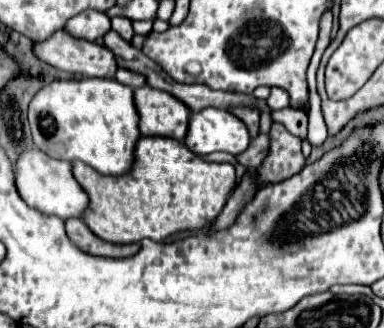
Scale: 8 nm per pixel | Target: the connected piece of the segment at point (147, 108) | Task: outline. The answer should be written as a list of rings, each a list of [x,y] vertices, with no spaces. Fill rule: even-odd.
[[[145,86],[135,90],[135,106],[141,116],[139,130],[143,136],[185,140],[191,110],[181,100],[167,92]]]

